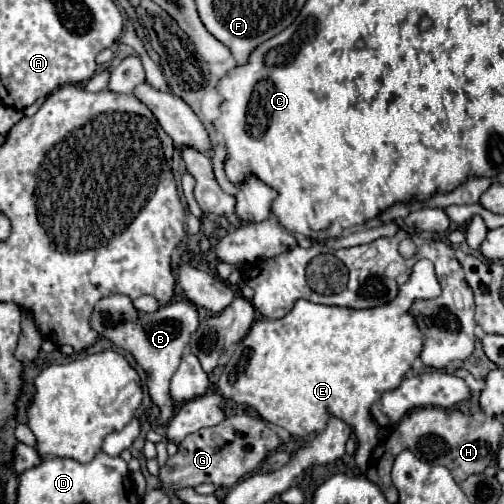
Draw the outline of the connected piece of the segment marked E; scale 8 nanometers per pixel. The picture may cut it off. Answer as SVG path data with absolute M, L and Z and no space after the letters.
M418 260L398 298L394 298L390 304L384 304L382 308L350 310L298 300L292 312L284 318L254 322L250 332L236 346L228 364L224 366L218 388L226 400L254 408L264 420L286 428L294 436L322 432L332 416L344 420L358 438L356 464L366 472L368 458L378 444L378 426L370 416L370 406L380 400L384 392L398 388L400 380L422 350L422 334L418 328L414 328L408 308L414 298L434 298L440 296L440 292L442 288L434 274L434 264L430 264L430 260Z

